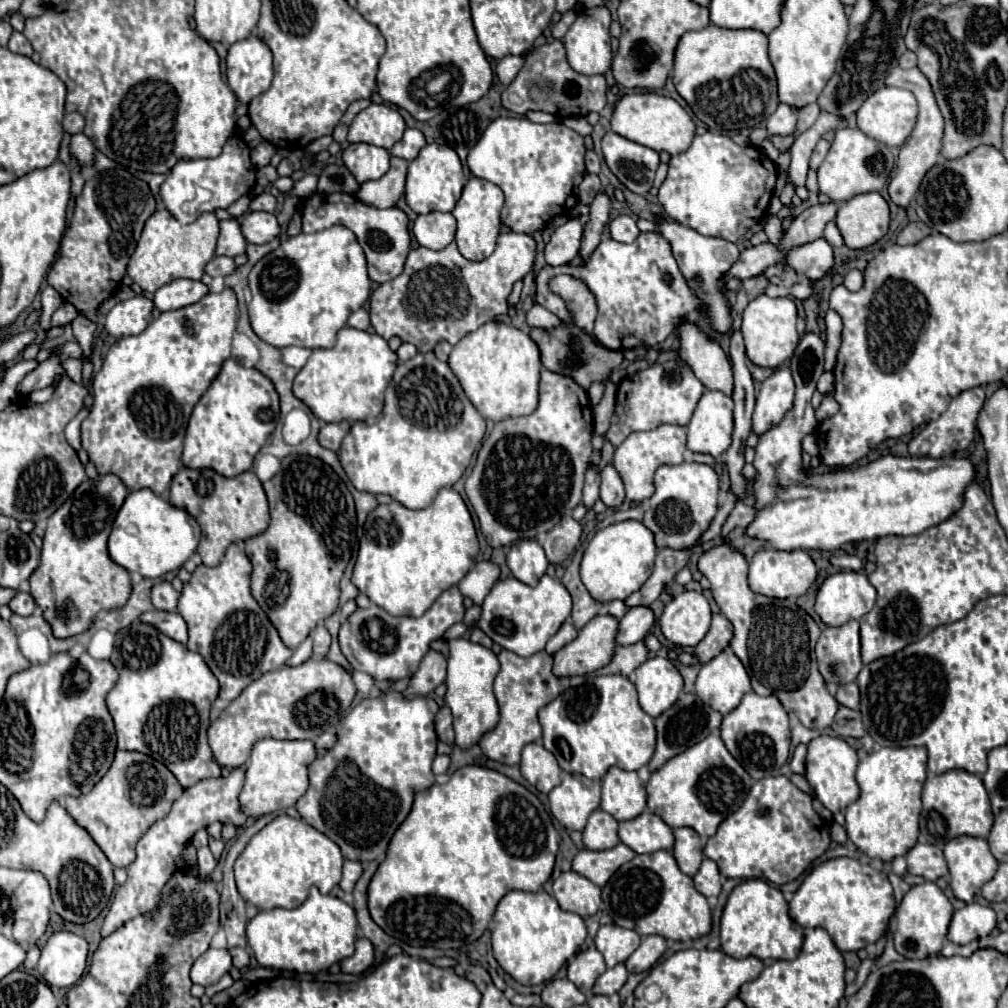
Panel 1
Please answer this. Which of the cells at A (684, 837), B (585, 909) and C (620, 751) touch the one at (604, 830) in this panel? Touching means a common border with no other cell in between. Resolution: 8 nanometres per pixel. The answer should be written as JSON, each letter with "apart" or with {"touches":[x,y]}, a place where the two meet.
{"A":"apart","B":"apart","C":"apart"}

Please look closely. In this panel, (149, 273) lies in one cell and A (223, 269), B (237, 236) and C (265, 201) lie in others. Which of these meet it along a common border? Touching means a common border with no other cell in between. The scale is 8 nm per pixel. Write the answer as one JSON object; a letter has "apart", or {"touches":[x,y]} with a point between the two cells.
{"A":{"touches":[208,262]},"B":{"touches":[216,238]},"C":"apart"}

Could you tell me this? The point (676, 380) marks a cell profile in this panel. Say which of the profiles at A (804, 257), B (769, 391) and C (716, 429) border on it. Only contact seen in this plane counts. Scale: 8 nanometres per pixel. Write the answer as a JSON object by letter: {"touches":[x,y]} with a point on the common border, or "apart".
{"A":"apart","B":"apart","C":{"touches":[694,408]}}

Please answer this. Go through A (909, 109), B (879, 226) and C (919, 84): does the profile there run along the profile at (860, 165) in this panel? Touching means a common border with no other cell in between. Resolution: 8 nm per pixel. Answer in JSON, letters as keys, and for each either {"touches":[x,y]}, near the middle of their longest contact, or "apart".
{"A":{"touches":[872,138]},"B":{"touches":[856,195]},"C":{"touches":[894,169]}}

